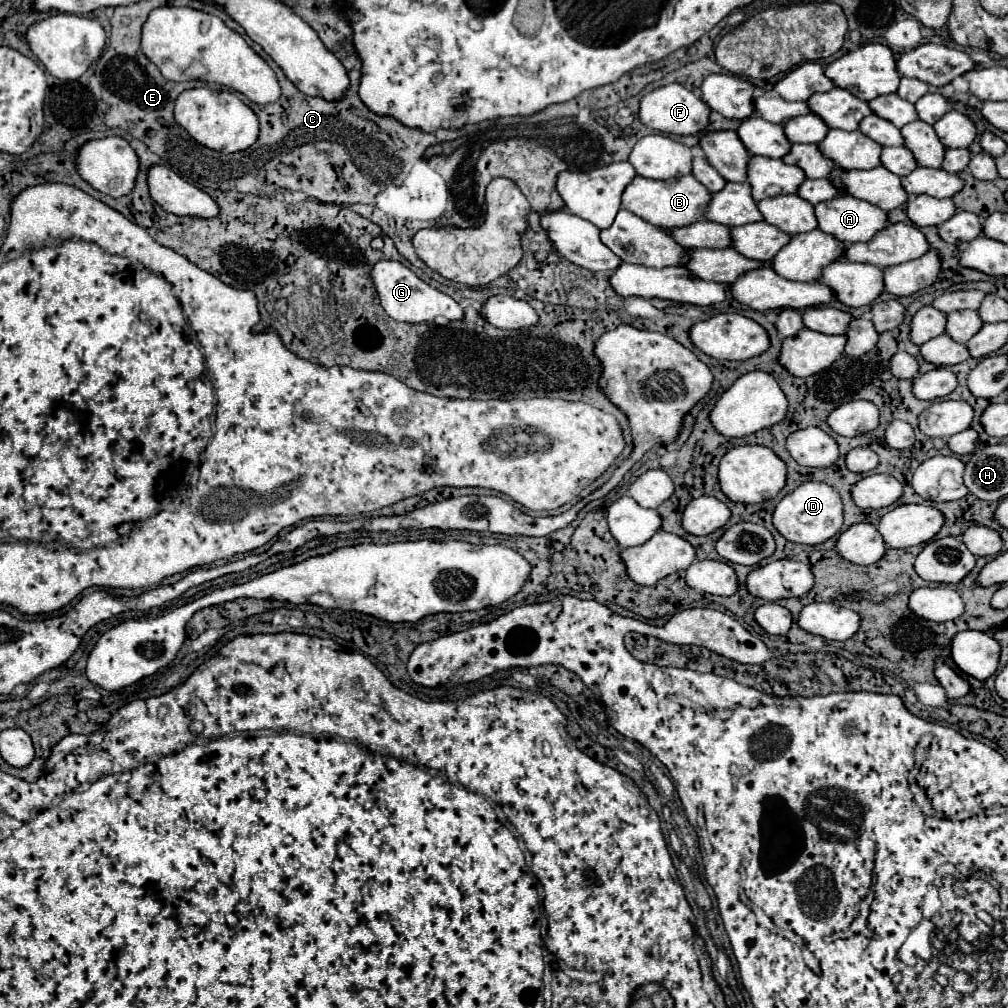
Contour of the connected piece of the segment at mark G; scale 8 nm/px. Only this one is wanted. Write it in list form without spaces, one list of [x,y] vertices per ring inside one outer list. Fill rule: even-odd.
[[[377,261],[371,277],[373,277],[375,289],[381,297],[381,305],[385,309],[385,313],[395,321],[423,323],[423,321],[433,321],[435,317],[445,317],[447,321],[463,319],[463,307],[455,299],[433,289],[431,285],[421,281],[411,269],[407,269],[405,265],[397,263],[397,261]]]

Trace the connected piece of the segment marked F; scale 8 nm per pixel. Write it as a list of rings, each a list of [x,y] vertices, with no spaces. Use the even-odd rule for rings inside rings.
[[[679,83],[657,87],[649,91],[639,103],[639,121],[659,133],[673,133],[673,135],[701,133],[709,125],[709,113],[711,109],[703,103],[703,99]]]

